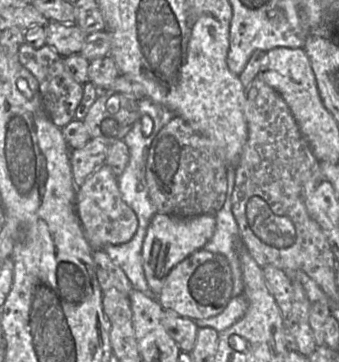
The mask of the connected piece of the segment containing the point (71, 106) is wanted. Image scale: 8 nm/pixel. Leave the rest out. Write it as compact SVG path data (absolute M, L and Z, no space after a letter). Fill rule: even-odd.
M22 44L17 55L20 63L38 81L42 105L46 114L57 127L63 129L75 117L75 111L83 96L83 85L71 77L64 65L64 58L50 46L44 45L35 49L27 44Z

